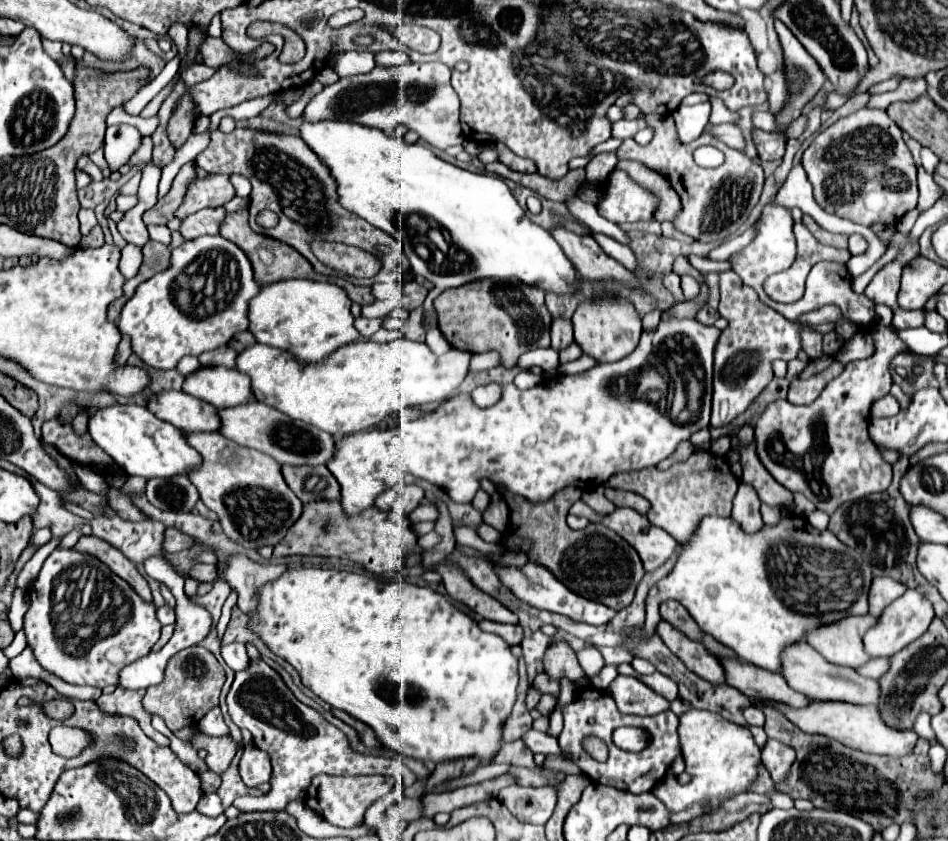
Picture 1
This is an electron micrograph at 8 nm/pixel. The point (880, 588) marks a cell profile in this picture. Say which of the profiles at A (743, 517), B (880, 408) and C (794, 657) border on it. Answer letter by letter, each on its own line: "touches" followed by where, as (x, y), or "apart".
A: apart
B: apart
C: apart

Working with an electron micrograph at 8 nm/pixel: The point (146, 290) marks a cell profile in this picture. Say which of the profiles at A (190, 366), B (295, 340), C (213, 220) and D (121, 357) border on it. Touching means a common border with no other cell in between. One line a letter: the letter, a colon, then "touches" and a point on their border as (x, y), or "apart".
A: touches (184, 356)
B: touches (248, 306)
C: touches (202, 236)
D: touches (129, 342)

